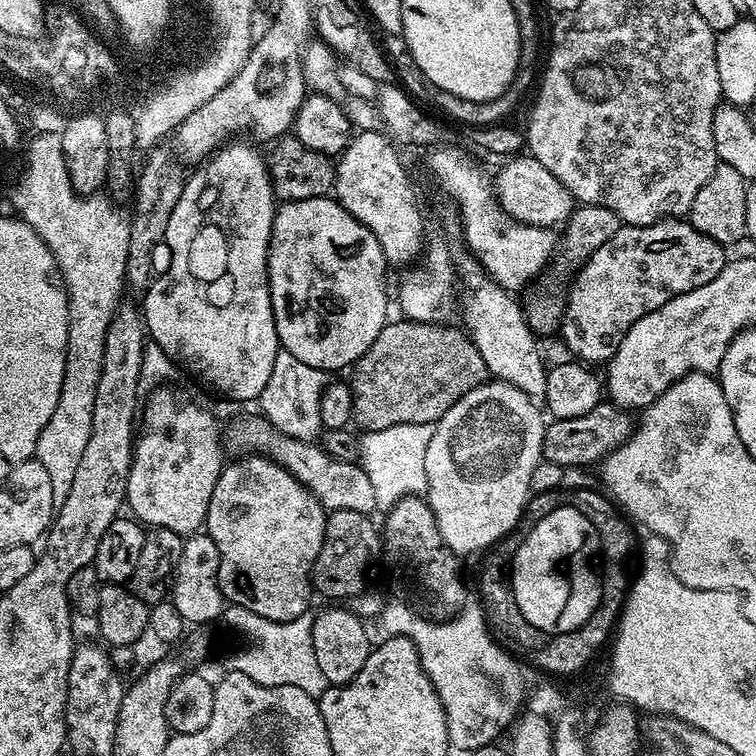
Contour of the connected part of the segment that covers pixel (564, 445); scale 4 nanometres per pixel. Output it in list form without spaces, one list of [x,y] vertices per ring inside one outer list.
[[[604,400],[594,410],[590,410],[590,414],[584,414],[578,418],[553,419],[545,425],[544,429],[543,461],[554,462],[555,465],[562,465],[567,468],[586,466],[592,463],[595,465],[603,461],[609,452],[612,452],[618,445],[624,444],[631,436],[634,420],[631,420],[629,416],[631,415],[627,409],[622,409],[611,401]]]

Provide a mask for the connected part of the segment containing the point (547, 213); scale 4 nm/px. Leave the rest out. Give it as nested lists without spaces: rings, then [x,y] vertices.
[[[516,154],[505,159],[500,173],[494,176],[494,187],[496,190],[496,201],[510,218],[514,218],[523,224],[530,226],[542,226],[543,228],[555,229],[563,225],[568,215],[572,213],[574,201],[570,190],[538,162],[531,154]]]

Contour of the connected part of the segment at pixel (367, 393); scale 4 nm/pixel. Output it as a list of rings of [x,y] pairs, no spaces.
[[[403,318],[393,319],[384,325],[384,329],[378,334],[378,338],[374,338],[374,342],[370,342],[370,350],[366,350],[366,354],[362,354],[362,358],[356,361],[351,369],[350,383],[352,385],[352,419],[357,429],[364,432],[374,432],[378,430],[386,430],[390,426],[402,426],[403,424],[431,424],[435,425],[436,421],[442,418],[442,414],[446,414],[446,410],[450,410],[450,406],[454,406],[454,402],[458,402],[458,398],[462,398],[462,394],[466,394],[470,390],[474,390],[478,385],[489,379],[489,372],[486,362],[482,360],[482,355],[478,352],[478,346],[468,335],[467,331],[456,328],[448,328],[447,323],[427,324],[426,322],[418,322],[417,320],[405,320]]]

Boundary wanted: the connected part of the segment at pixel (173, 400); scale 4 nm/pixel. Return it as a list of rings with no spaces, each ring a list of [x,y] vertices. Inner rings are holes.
[[[160,386],[151,394],[148,409],[143,409],[142,424],[149,432],[141,431],[132,449],[132,465],[128,475],[128,491],[126,508],[133,517],[148,528],[165,528],[174,530],[174,534],[185,538],[199,533],[205,527],[210,506],[210,494],[214,494],[214,486],[220,473],[226,467],[226,459],[220,453],[222,444],[222,428],[220,424],[204,408],[196,404],[187,404],[179,400],[168,386]]]

